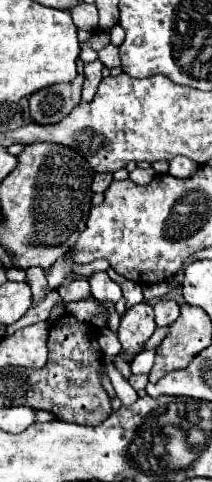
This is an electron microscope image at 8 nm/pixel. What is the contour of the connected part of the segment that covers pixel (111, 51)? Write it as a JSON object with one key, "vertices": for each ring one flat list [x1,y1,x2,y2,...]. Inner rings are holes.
{"vertices":[[107,44,105,48,99,50,99,60,107,66,107,68,115,68,121,64,119,60,119,48,115,44]]}

